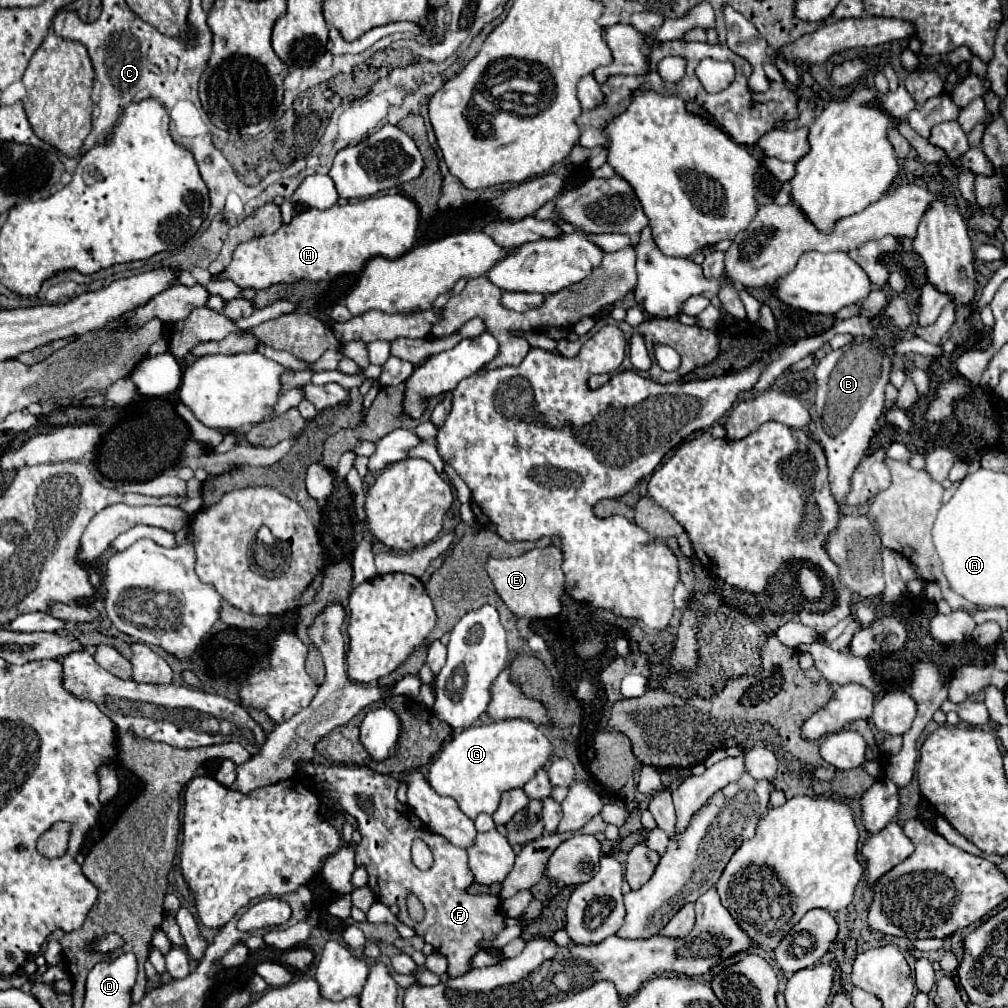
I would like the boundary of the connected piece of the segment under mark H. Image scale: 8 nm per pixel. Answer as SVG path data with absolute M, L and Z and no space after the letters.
M375 195L359 201L351 201L347 205L333 205L331 209L305 209L299 211L291 223L283 223L279 231L271 235L253 237L241 245L237 245L233 253L233 261L217 275L215 281L233 281L239 289L269 289L277 283L295 283L295 281L331 281L343 273L359 273L365 263L377 255L395 259L407 253L415 243L415 233L419 227L419 209L417 205L403 195Z

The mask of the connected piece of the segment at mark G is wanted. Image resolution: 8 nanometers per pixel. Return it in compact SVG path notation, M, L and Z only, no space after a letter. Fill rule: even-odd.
M505 719L505 721L495 721L489 725L473 725L467 727L459 733L453 735L453 739L443 745L443 749L437 753L429 767L429 785L445 797L453 797L459 805L459 809L469 817L475 819L479 813L489 813L493 815L499 807L501 793L513 789L513 787L523 787L529 779L533 779L535 771L541 769L551 755L551 743L549 739L529 721L523 719Z

